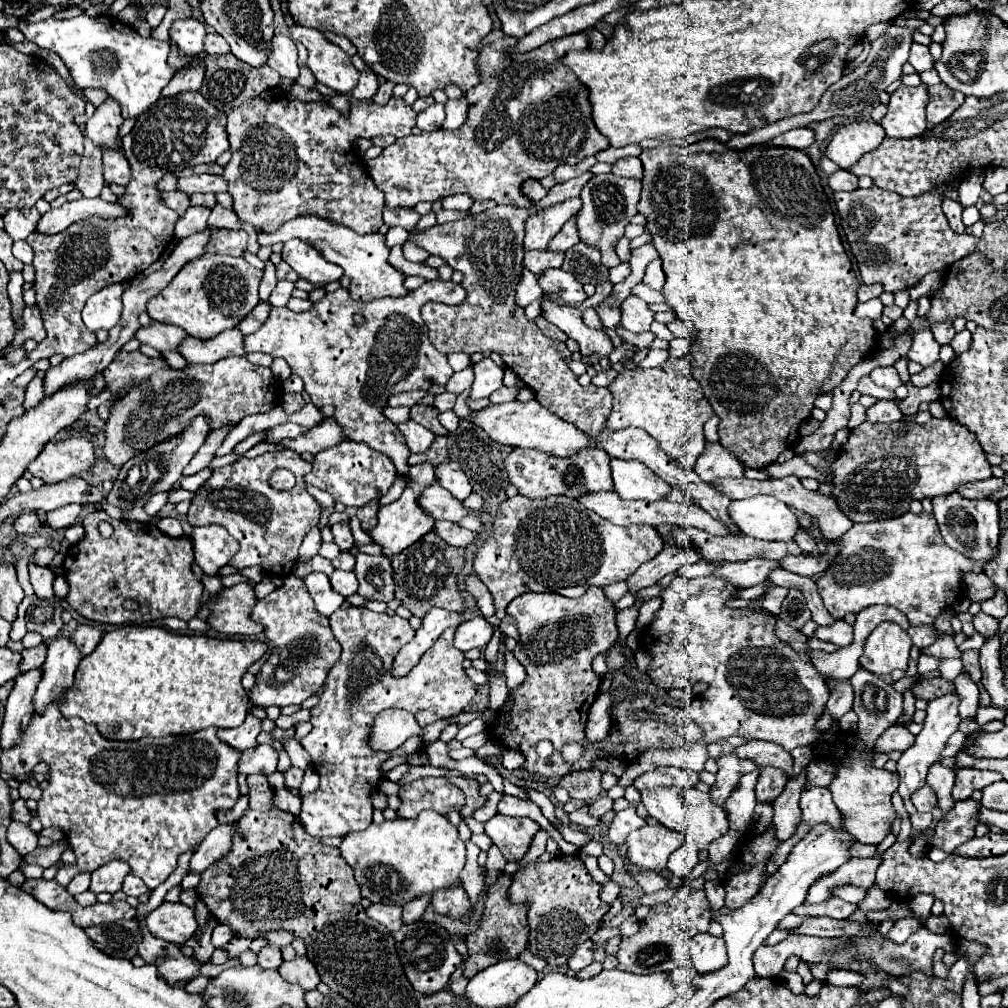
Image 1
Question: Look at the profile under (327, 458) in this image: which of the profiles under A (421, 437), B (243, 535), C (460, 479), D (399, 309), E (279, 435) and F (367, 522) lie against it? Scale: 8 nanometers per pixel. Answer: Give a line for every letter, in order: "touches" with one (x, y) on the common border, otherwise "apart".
A: apart
B: touches (307, 473)
C: apart
D: touches (377, 450)
E: apart
F: touches (368, 503)

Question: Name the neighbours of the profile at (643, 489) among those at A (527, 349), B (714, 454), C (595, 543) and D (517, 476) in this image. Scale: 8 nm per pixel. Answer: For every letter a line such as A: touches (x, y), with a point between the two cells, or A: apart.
A: touches (646, 467)
B: apart
C: apart
D: touches (611, 473)

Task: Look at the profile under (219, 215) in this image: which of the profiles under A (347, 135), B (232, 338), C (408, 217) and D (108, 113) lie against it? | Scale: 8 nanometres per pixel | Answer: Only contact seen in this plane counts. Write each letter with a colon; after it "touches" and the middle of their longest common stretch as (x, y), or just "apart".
A: touches (243, 221)
B: apart
C: apart
D: apart

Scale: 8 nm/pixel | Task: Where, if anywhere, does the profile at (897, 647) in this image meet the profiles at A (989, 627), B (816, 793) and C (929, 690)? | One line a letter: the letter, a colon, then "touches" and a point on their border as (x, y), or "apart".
A: apart
B: apart
C: apart

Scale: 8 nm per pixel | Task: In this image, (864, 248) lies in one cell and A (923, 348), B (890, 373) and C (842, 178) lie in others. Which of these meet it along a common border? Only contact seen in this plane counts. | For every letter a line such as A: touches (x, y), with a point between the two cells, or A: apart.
A: apart
B: apart
C: touches (845, 191)

